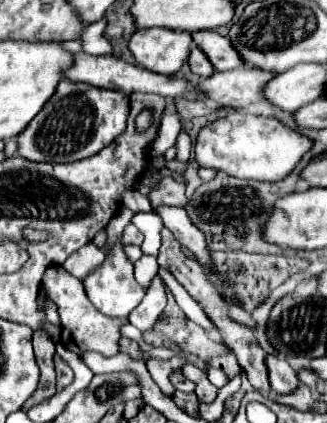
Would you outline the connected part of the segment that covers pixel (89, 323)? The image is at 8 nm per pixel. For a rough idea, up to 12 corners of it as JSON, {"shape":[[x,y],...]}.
{"shape":[[61,265],[43,289],[61,315],[61,343],[83,355],[119,353],[129,319],[107,317]]}

